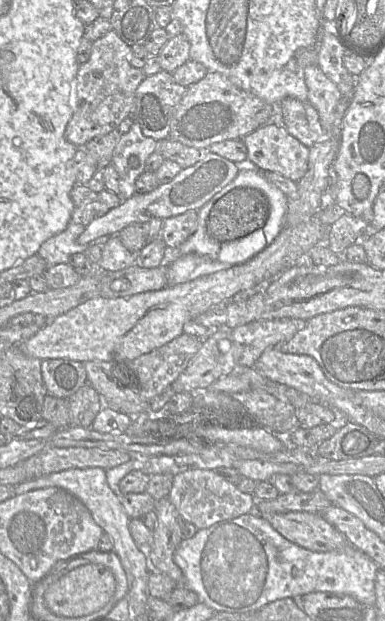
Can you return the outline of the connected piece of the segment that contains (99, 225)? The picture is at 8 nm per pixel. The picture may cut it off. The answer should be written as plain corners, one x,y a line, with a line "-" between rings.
205,151
198,162
182,169
170,182
159,185
149,193
135,193
123,200
118,207
108,211
104,216
93,220
78,237
80,245
105,235
118,235
121,230
133,223
146,223
152,218
165,220
183,214
189,210
199,210
216,193
228,185
239,173
240,168
218,154

